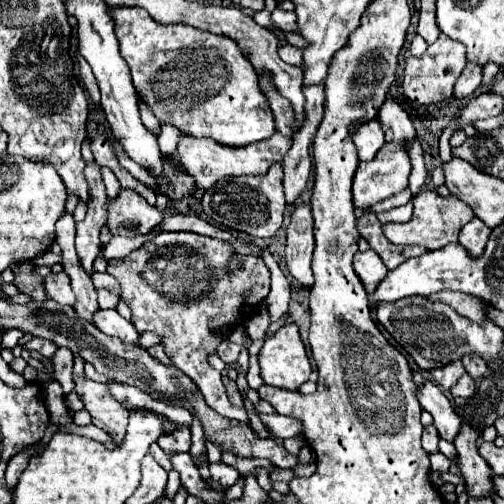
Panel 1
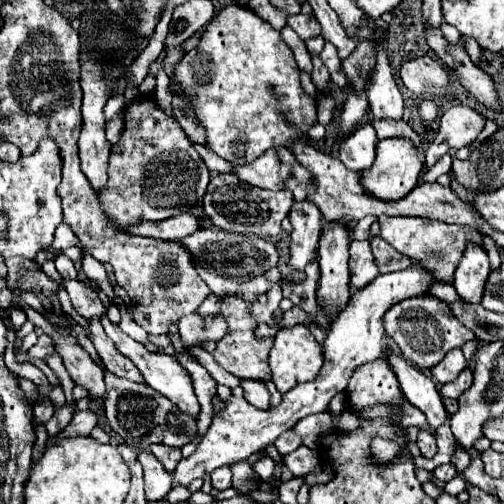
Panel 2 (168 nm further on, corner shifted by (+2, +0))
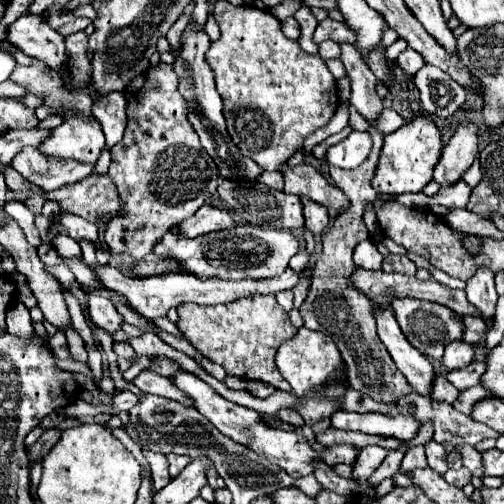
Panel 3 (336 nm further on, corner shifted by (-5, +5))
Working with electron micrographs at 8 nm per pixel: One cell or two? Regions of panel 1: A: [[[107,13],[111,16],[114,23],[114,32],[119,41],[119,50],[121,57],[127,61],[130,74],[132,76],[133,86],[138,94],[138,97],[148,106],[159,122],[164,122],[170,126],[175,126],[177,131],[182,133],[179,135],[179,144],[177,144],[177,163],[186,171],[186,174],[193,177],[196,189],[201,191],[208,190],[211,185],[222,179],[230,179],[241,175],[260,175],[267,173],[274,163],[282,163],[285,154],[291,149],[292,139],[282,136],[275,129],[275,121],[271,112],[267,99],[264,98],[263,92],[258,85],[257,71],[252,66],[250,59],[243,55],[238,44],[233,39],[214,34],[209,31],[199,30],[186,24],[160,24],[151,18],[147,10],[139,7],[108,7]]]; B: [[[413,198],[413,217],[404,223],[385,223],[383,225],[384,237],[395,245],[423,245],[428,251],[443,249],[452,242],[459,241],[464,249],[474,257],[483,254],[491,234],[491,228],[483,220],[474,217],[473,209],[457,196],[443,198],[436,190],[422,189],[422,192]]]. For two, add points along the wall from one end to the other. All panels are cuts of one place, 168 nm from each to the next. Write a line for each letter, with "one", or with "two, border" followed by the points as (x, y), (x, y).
A: two, border (276, 131), (259, 141), (237, 146), (225, 145), (204, 136), (181, 133)
B: two, border (474, 217), (459, 231), (458, 240)

